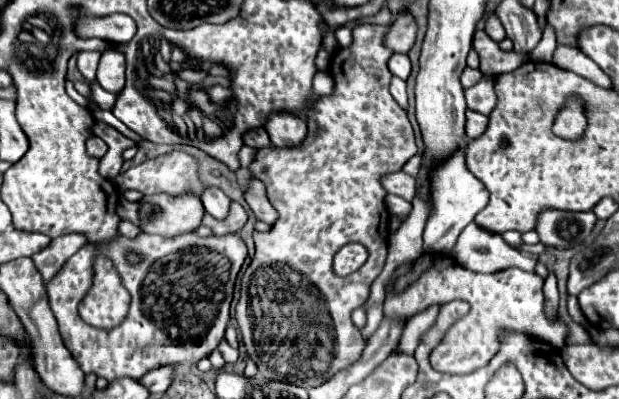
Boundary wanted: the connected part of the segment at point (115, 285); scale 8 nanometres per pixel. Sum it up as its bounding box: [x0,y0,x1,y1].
[79,256,131,328]

